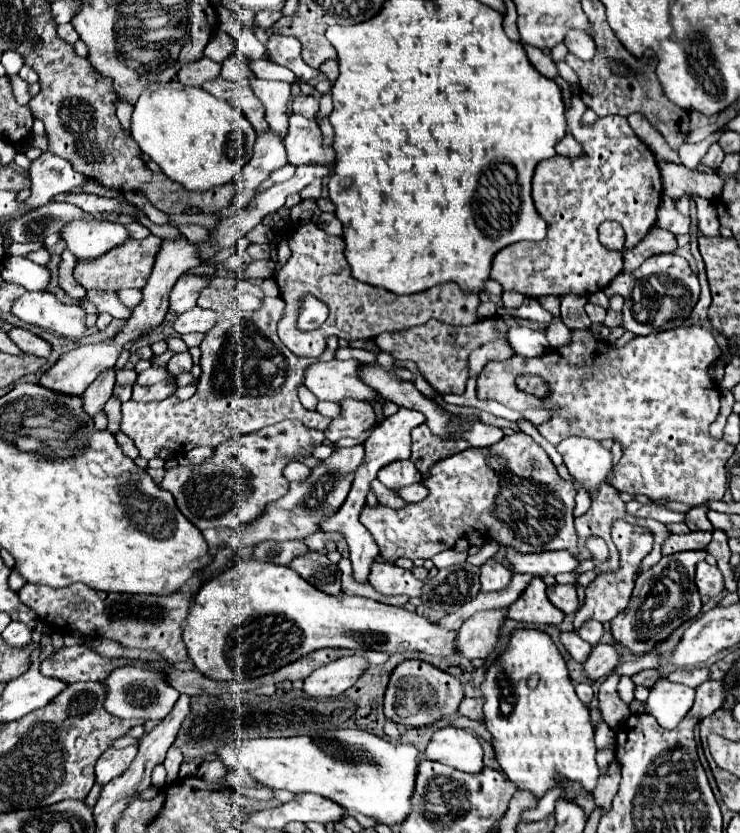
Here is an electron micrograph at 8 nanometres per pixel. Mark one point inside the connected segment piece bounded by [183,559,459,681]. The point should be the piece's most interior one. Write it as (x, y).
(255, 618)

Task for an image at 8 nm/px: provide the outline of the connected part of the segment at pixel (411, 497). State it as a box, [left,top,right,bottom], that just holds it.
[397,483,427,501]

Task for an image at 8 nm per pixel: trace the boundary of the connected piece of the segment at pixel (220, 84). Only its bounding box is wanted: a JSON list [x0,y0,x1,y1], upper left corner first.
[203,77,267,131]

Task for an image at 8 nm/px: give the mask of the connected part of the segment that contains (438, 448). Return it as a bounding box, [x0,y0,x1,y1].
[411,423,471,477]

